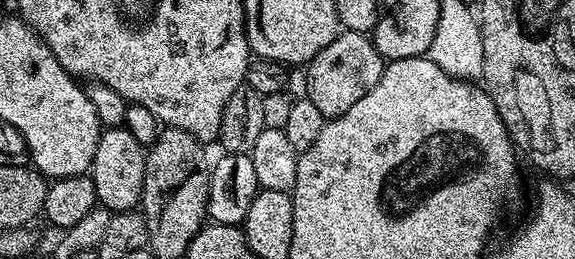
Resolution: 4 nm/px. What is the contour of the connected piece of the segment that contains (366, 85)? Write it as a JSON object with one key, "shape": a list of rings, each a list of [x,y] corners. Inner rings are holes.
{"shape":[[[342,29],[335,40],[331,40],[331,44],[327,44],[327,48],[323,48],[323,52],[316,54],[304,67],[304,97],[309,98],[315,108],[319,108],[325,119],[337,118],[361,97],[367,96],[367,92],[375,88],[375,84],[379,84],[379,76],[385,71],[385,63],[386,59],[374,48],[369,34]]]}

